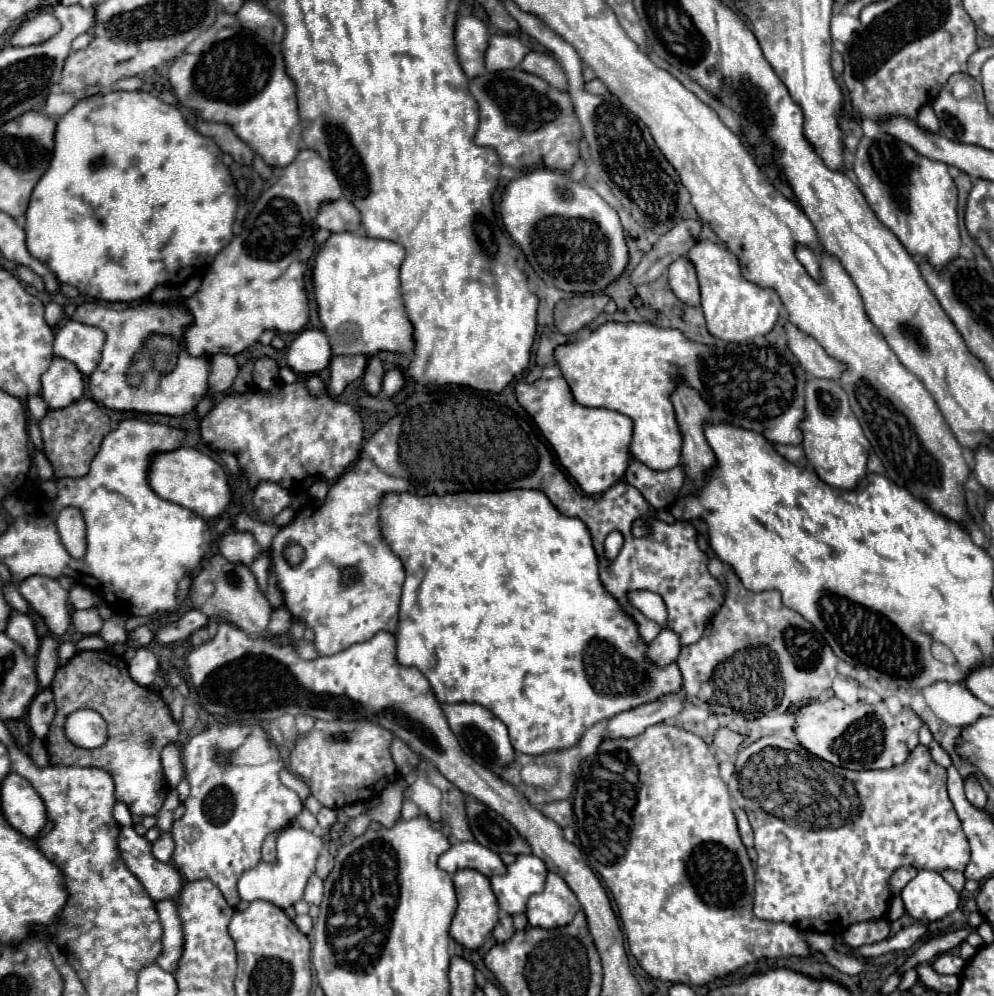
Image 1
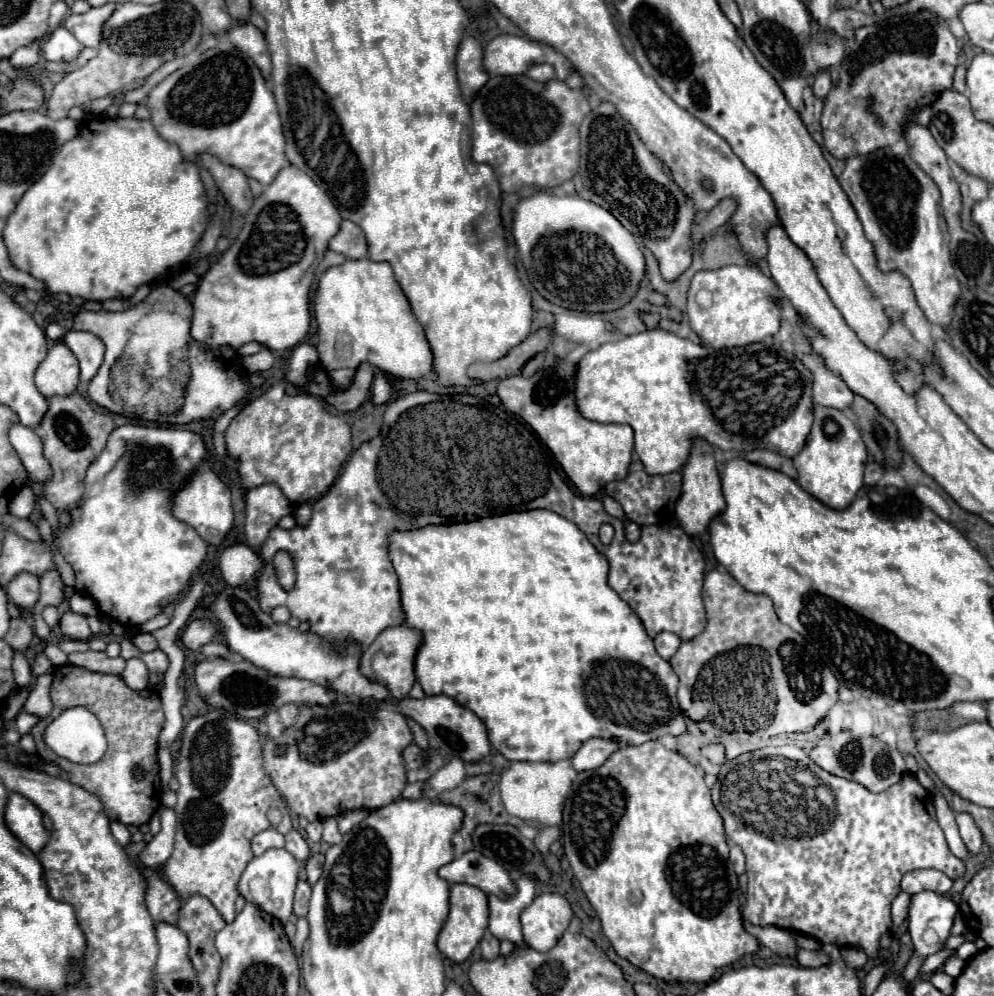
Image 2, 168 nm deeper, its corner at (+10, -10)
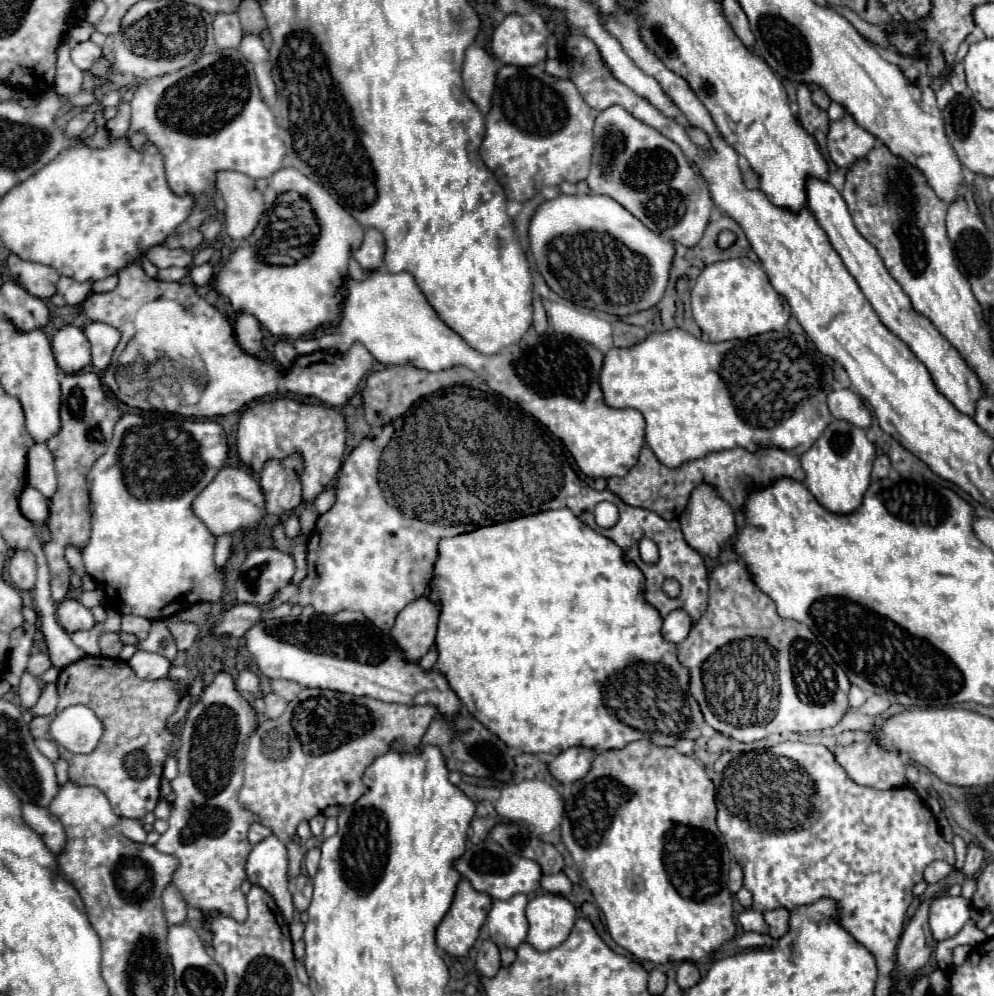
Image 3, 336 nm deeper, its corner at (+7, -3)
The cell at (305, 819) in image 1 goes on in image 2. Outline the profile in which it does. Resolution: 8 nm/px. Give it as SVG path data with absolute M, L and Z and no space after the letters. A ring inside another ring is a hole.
M291 830L291 832L285 836L285 850L287 850L289 854L293 854L299 862L305 862L305 860L309 858L309 846L307 846L303 834L297 832L297 830Z

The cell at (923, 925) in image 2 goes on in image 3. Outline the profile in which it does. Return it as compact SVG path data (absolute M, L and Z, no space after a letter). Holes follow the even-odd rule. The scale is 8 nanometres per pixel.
M942 895L930 903L930 933L934 941L954 937L970 919L970 901L964 897Z

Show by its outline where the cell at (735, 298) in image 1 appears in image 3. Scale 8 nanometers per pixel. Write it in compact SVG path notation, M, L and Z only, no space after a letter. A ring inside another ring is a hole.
M748 257L706 265L692 287L692 315L708 341L748 339L752 335L782 331L790 317L790 305L772 289L764 269Z

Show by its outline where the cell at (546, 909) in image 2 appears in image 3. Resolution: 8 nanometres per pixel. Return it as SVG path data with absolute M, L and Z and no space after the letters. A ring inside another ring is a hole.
M542 893L528 901L526 919L530 925L526 941L538 951L548 951L568 937L576 921L576 909L564 895Z

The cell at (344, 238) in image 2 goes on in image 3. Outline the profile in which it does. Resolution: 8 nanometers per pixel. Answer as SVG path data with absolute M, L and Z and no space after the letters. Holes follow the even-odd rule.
M366 229L362 245L352 251L352 257L362 265L364 271L372 271L372 269L382 267L382 257L384 257L382 233L378 229Z

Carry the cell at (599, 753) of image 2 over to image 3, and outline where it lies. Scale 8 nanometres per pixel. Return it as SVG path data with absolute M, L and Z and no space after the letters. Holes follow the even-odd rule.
M572 747L556 755L550 763L548 769L550 773L562 781L562 783L572 783L584 777L592 765L592 757L596 755L594 749L584 749L584 747Z

